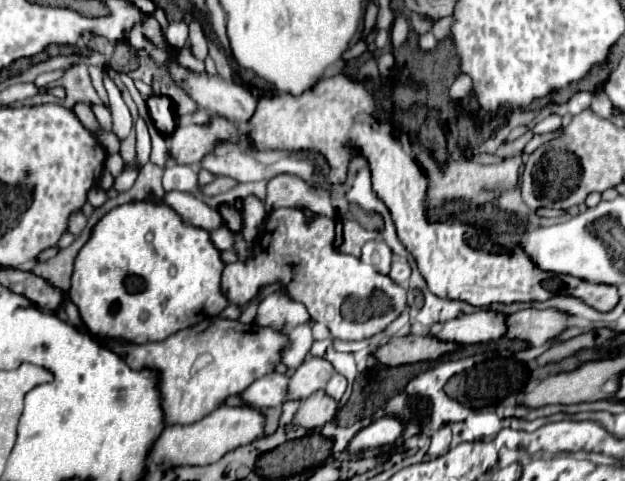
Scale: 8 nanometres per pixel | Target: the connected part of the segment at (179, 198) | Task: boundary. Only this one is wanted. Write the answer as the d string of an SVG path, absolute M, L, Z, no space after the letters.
M170 190L170 192L164 194L162 202L168 208L172 208L180 216L180 220L184 224L190 224L190 226L196 226L196 228L204 228L208 232L222 226L222 218L220 218L218 210L206 206L204 202L200 202L192 194Z

